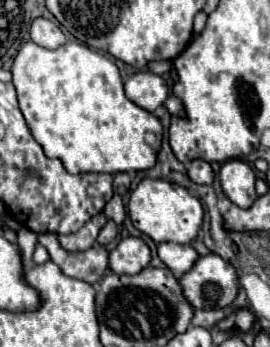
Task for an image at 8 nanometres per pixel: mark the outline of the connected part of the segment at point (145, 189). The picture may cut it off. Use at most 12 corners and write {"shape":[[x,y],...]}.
{"shape":[[145,177],[129,199],[155,243],[191,243],[203,207],[185,187]]}

